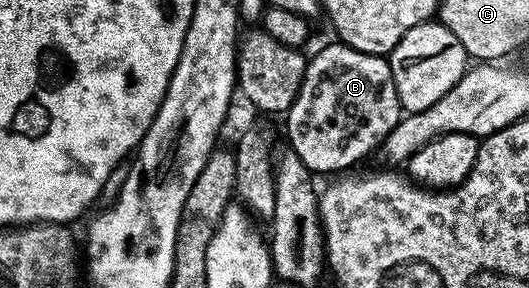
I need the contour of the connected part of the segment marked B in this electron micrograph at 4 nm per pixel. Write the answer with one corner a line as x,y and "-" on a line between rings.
337,40
331,42
331,46
316,51
314,58
312,54
307,61
300,92
284,115
289,149
300,156
302,163
318,176
330,174
333,170
346,172
354,168
349,166
356,165
373,150
377,151
388,132
392,132
392,128
396,128
396,124
404,117
389,61
380,54
365,54

